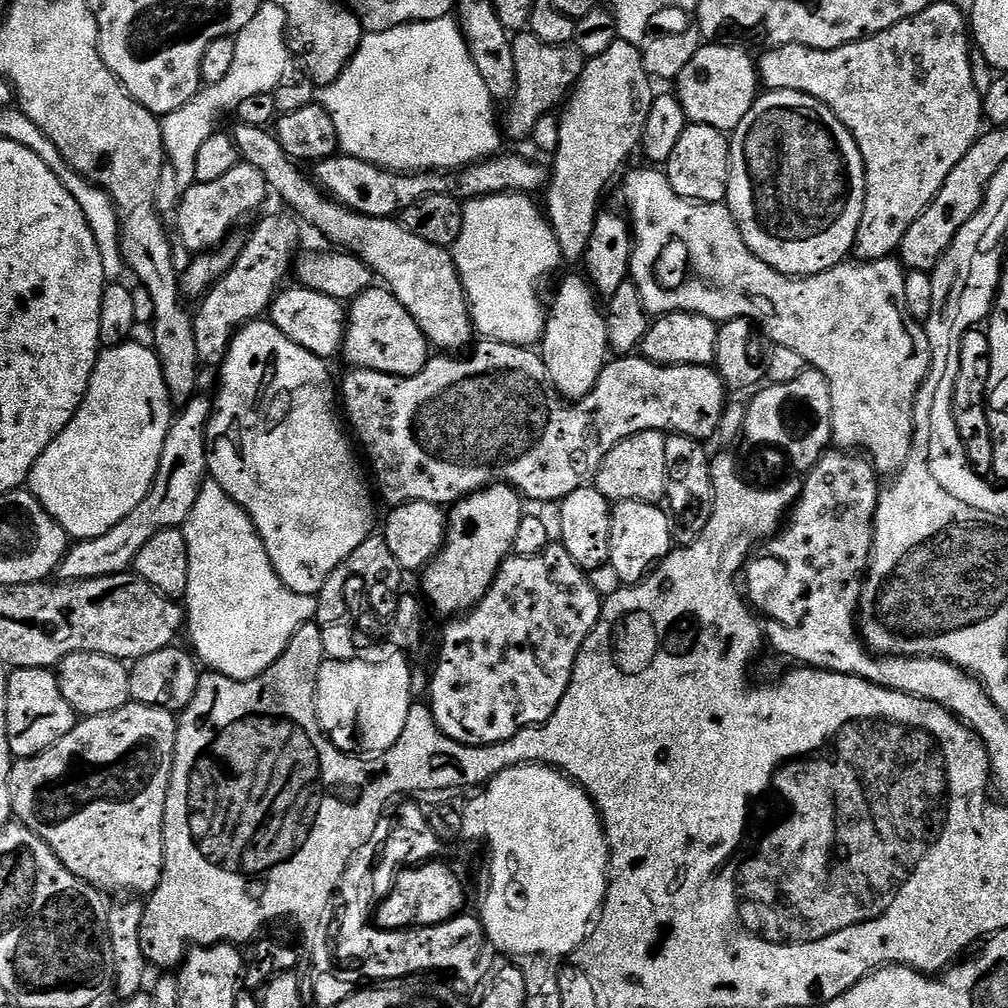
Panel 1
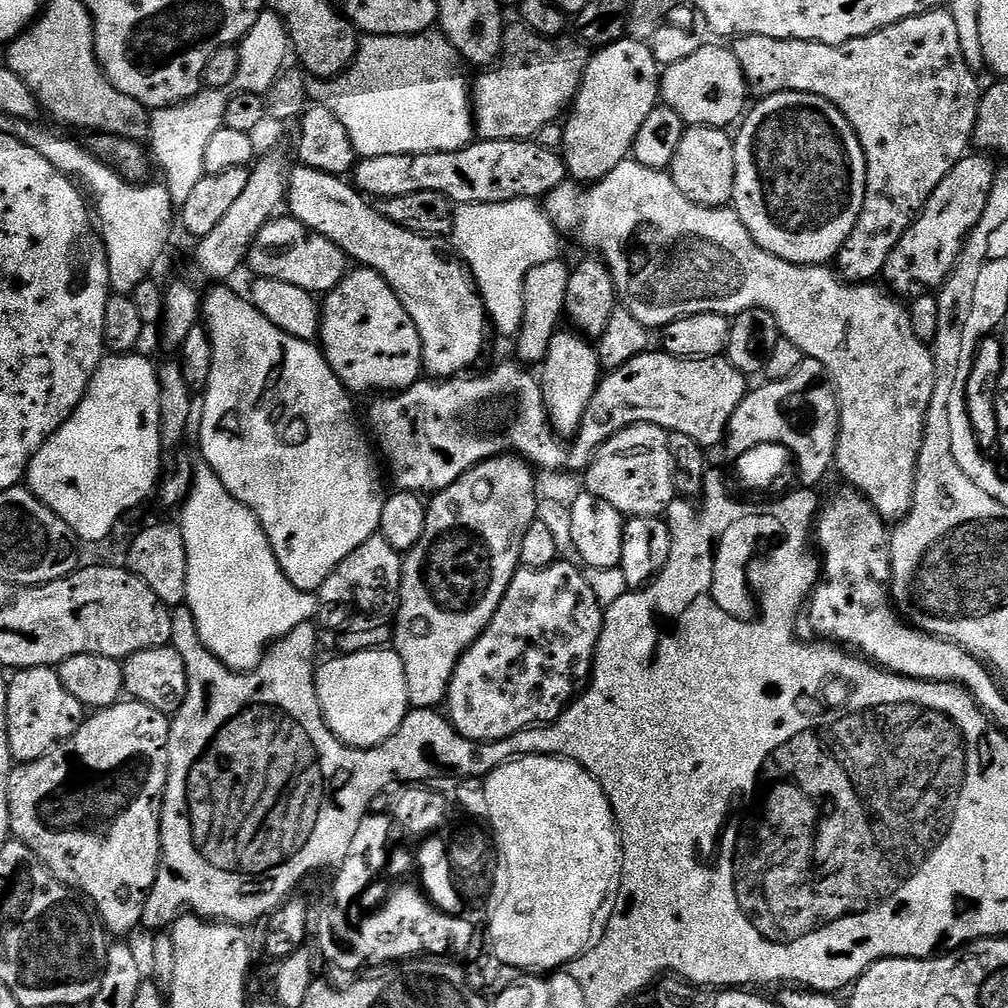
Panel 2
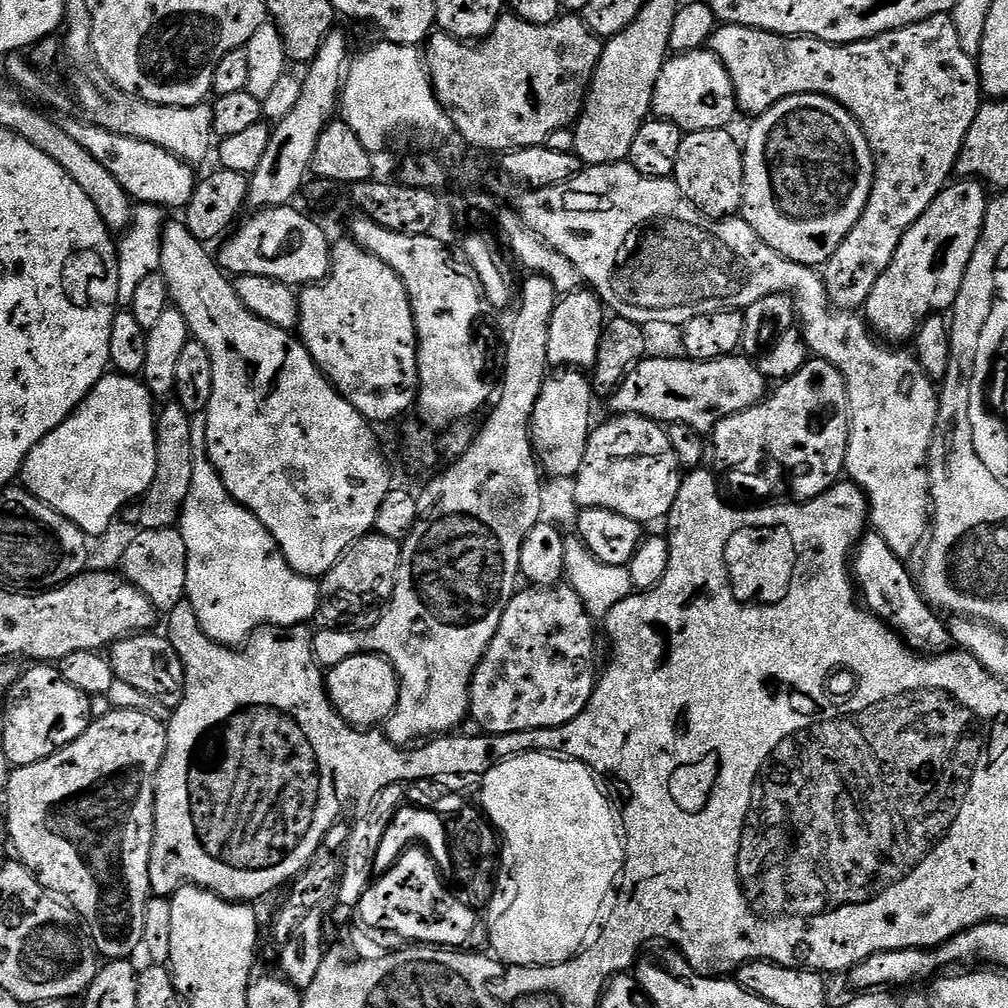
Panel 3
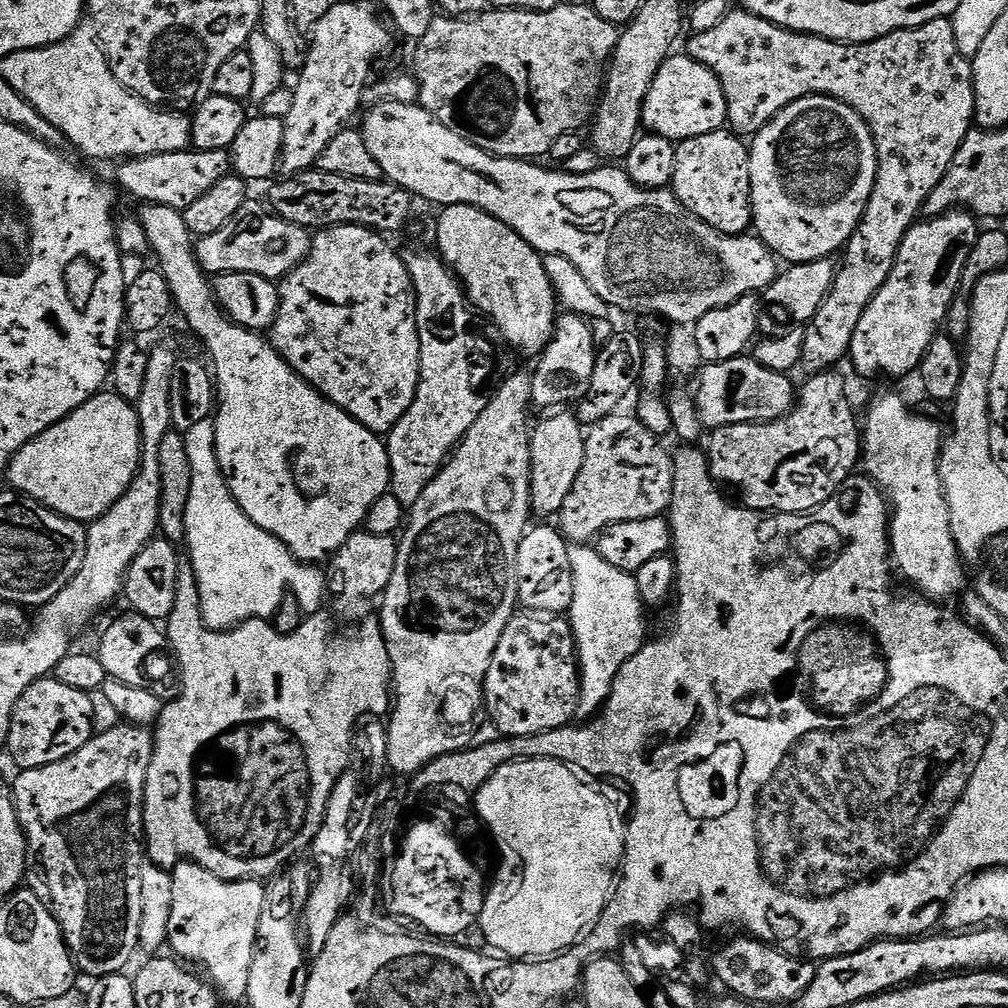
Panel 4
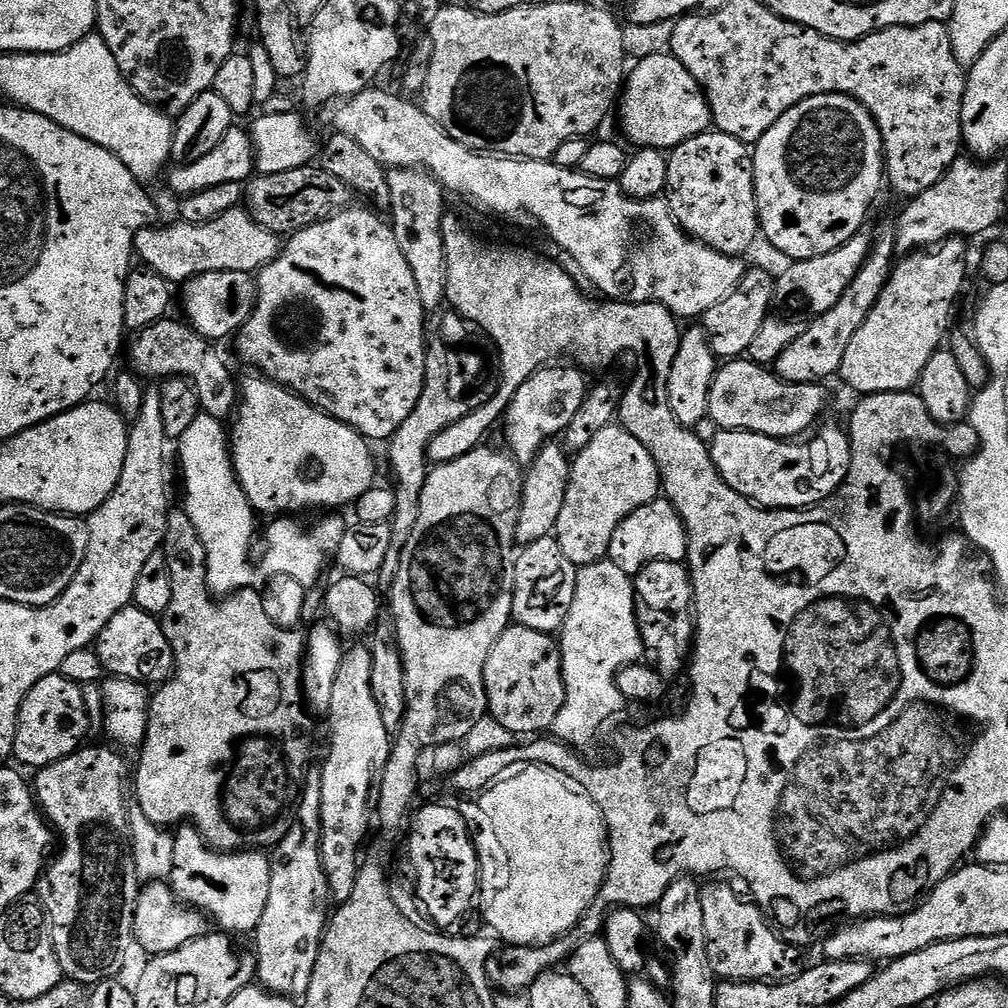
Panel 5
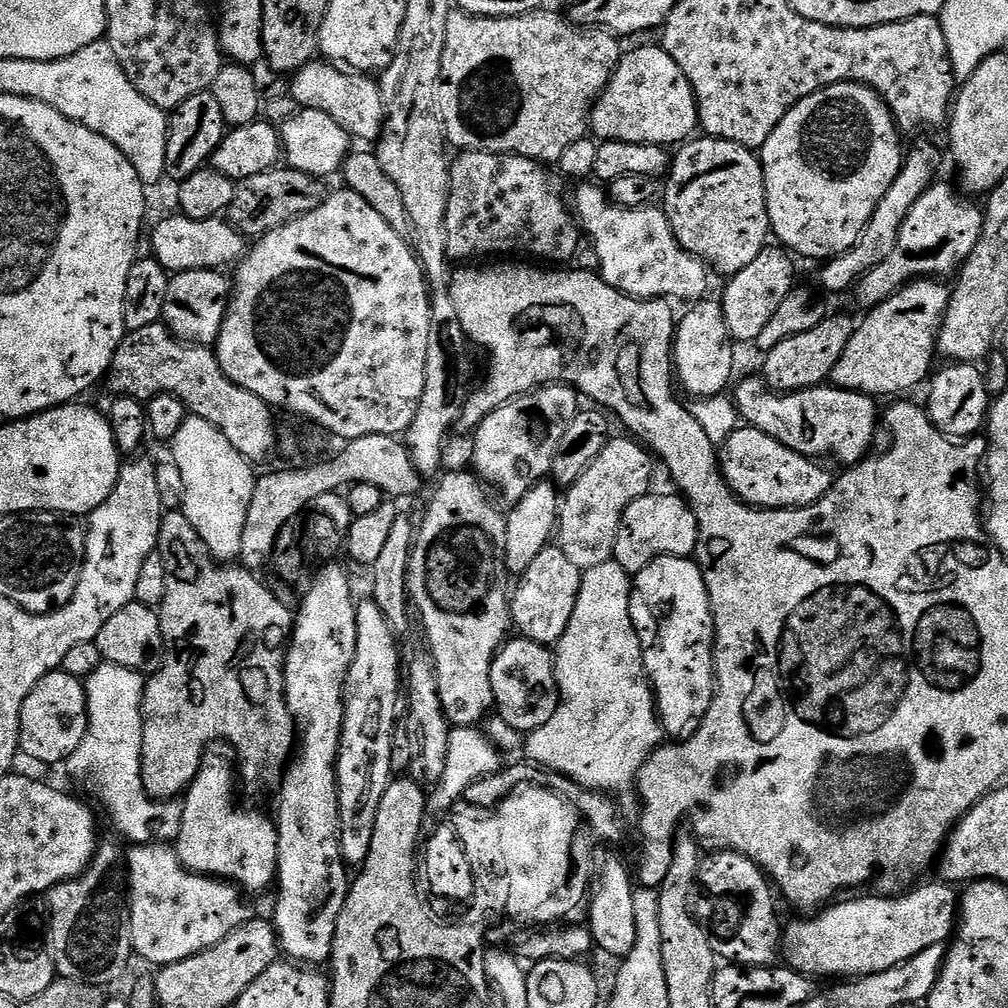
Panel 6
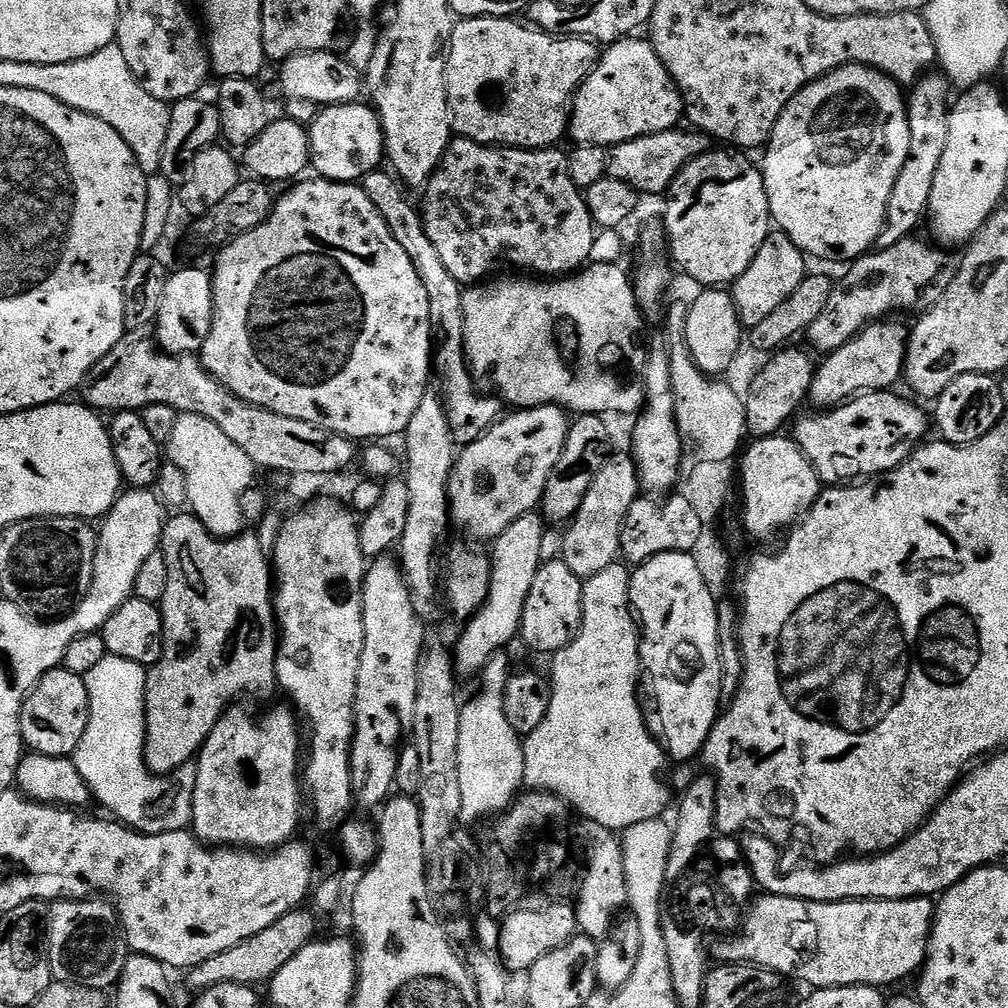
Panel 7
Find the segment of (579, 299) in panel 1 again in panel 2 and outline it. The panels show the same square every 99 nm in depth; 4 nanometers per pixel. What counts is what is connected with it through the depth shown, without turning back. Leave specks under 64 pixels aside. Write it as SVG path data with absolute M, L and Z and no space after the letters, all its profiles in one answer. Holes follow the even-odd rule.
M557 331L556 337L550 342L550 350L539 369L538 379L541 388L544 390L544 405L548 411L548 421L552 423L553 432L561 438L571 438L576 435L576 431L582 426L586 406L590 406L590 398L594 398L594 390L600 385L602 369L595 347L575 331L564 331Z

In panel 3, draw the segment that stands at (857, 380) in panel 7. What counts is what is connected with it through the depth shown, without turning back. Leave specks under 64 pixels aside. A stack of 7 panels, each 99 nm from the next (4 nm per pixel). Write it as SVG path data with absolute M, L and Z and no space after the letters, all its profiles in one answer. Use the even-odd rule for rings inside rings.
M960 178L943 188L938 198L930 202L926 214L906 230L890 266L886 266L886 274L878 278L862 309L881 341L903 345L903 340L915 337L929 316L951 309L958 298L966 266L970 266L970 258L980 241L989 203L989 189L981 181Z

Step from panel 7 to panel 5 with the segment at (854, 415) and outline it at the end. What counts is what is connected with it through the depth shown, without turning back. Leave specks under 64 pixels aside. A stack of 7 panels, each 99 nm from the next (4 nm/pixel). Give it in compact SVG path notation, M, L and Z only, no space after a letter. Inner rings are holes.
M732 358L725 364L728 365L717 371L710 390L708 415L711 423L717 424L717 429L757 432L779 440L790 440L803 437L817 427L816 419L828 404L828 392L824 389L827 387L823 383L791 384L777 376L771 367L755 364L747 358Z

